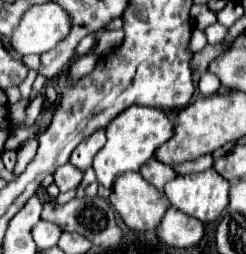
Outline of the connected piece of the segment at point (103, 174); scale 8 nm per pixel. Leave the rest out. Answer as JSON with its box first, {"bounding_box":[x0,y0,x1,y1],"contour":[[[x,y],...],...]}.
{"bounding_box":[93,107,173,189],"contour":[[[127,107],[121,115],[117,115],[117,119],[113,119],[105,127],[105,133],[107,143],[95,155],[93,169],[97,175],[97,183],[109,189],[119,173],[139,171],[139,167],[153,157],[155,149],[173,135],[173,121],[163,111],[153,107]]]}

